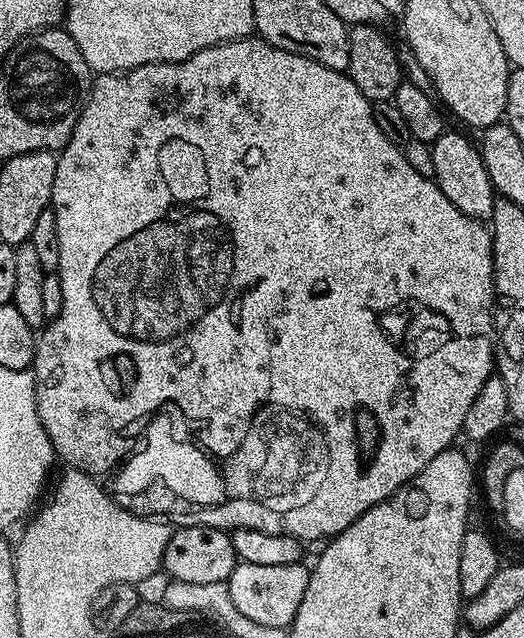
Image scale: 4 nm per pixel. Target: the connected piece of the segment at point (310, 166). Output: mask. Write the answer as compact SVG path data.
M260 36L240 38L238 42L223 42L220 46L201 50L195 56L182 62L156 62L134 70L96 75L89 87L89 97L85 100L85 107L81 110L79 120L75 124L75 132L68 144L65 145L65 149L60 151L57 159L51 208L55 212L55 224L59 232L57 270L61 275L63 304L57 317L40 331L31 373L37 387L39 420L51 440L56 457L60 461L62 458L66 462L64 464L66 467L81 470L85 474L89 474L93 470L105 470L105 466L109 466L109 462L113 462L113 458L117 458L117 454L113 454L113 450L109 450L109 446L117 446L117 434L121 434L121 426L125 426L125 422L129 422L129 418L137 418L137 414L145 414L145 410L153 410L153 406L157 406L157 402L165 402L165 398L173 398L173 402L181 402L181 406L185 406L185 410L189 410L189 414L193 414L193 418L201 418L201 438L205 438L205 442L209 442L209 446L217 446L222 452L240 451L241 446L238 444L237 438L241 438L241 434L245 434L245 426L249 426L249 410L253 410L253 406L257 406L257 402L261 402L261 398L269 398L269 402L297 402L298 408L310 410L331 431L329 449L334 452L340 451L344 442L358 440L359 434L356 430L359 430L359 423L349 419L349 414L357 410L357 402L365 402L365 406L373 406L373 410L377 410L379 415L379 420L375 424L376 429L381 429L379 441L384 446L397 446L397 454L417 454L417 466L422 469L427 464L431 464L431 460L435 460L435 456L439 456L439 452L452 447L452 437L463 430L467 412L471 408L475 396L479 396L479 388L483 388L483 384L491 376L491 371L485 367L485 350L481 350L481 346L477 346L477 350L473 350L473 354L477 354L477 358L481 358L481 362L477 362L477 370L473 370L473 374L457 374L457 370L453 370L453 366L449 366L449 362L441 362L441 366L437 366L437 362L425 362L425 366L429 366L429 378L425 378L425 366L421 366L421 362L405 362L405 358L397 358L397 354L393 354L393 350L389 350L389 346L385 346L385 338L381 338L381 334L377 334L377 326L373 326L373 310L381 310L381 306L389 306L389 302L397 302L397 298L405 298L405 294L413 294L413 298L425 298L425 302L433 302L433 306L441 306L441 310L445 310L445 314L449 314L449 318L453 318L453 322L457 322L457 330L465 330L465 334L477 334L477 326L485 326L485 322L477 322L477 318L469 318L469 314L473 314L473 302L481 302L481 306L485 306L485 298L495 298L493 239L490 227L484 221L469 218L463 212L459 212L459 208L455 208L455 204L451 204L451 200L447 200L447 196L443 196L443 192L433 178L419 176L419 172L415 172L415 168L411 168L411 164L407 164L404 149L391 144L391 140L387 140L387 136L383 136L383 132L379 132L379 124L375 124L375 116L373 115L373 103L363 96L363 92L359 92L359 88L355 88L348 73L327 68L301 54L292 54L286 50L275 48Z

